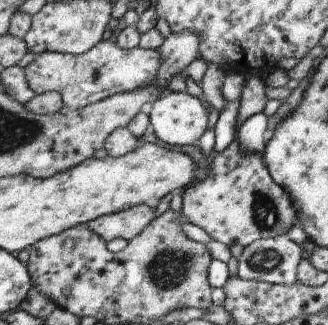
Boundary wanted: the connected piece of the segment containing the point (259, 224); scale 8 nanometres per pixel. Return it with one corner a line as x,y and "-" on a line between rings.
235,136
228,150
215,154
206,179
196,180
181,193
182,212
188,222
230,246
231,256
238,260
255,241
287,234
298,225
292,198
272,178
262,159
260,153
245,151

